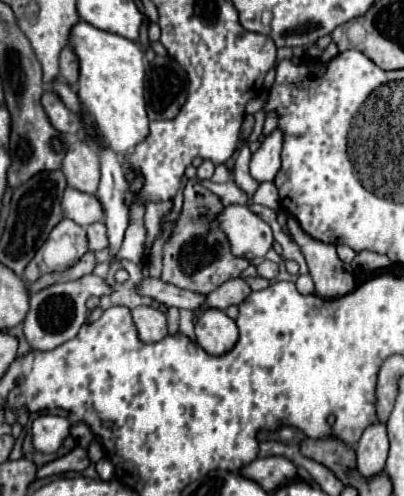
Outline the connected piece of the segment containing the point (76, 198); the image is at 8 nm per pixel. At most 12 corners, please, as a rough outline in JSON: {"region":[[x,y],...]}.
{"region":[[66,187],[64,215],[82,227],[102,221],[98,199]]}

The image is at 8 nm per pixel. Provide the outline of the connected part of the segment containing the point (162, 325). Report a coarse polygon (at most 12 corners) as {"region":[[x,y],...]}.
{"region":[[140,305],[132,311],[144,343],[168,335],[166,315]]}

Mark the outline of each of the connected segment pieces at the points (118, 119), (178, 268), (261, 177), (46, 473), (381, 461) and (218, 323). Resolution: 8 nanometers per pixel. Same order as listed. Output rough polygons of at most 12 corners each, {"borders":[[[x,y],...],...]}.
{"borders":[[[78,21],[78,97],[108,147],[148,133],[138,43]],[[194,179],[164,245],[162,281],[210,293],[248,267]],[[282,133],[266,137],[250,159],[250,175],[274,181],[280,169]],[[86,449],[68,455],[38,467],[36,477],[82,471],[88,465]],[[370,425],[356,445],[364,479],[384,471],[388,459],[386,425]],[[202,309],[196,341],[222,355],[238,341],[238,327],[222,309]]]}

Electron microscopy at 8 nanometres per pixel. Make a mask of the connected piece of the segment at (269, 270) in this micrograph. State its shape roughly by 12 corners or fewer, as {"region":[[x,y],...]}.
{"region":[[266,259],[256,269],[264,279],[274,279],[278,265]]}

